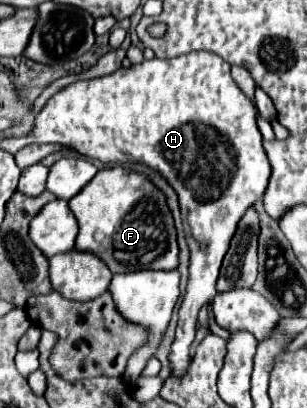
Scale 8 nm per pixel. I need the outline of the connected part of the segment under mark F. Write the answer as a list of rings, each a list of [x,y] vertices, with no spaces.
[[[121,166],[99,170],[99,174],[69,200],[69,208],[79,224],[75,248],[101,258],[113,274],[177,268],[179,248],[173,218],[165,196],[147,176]]]

